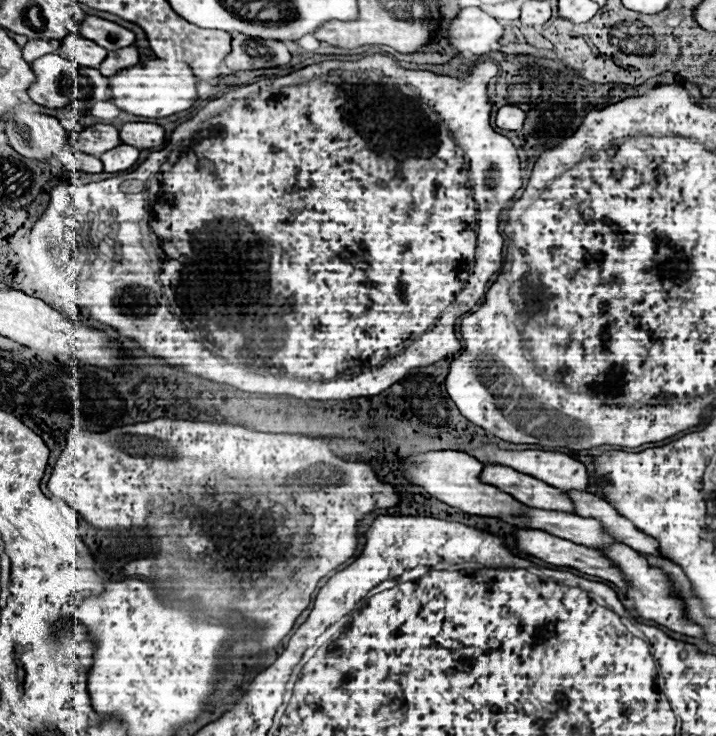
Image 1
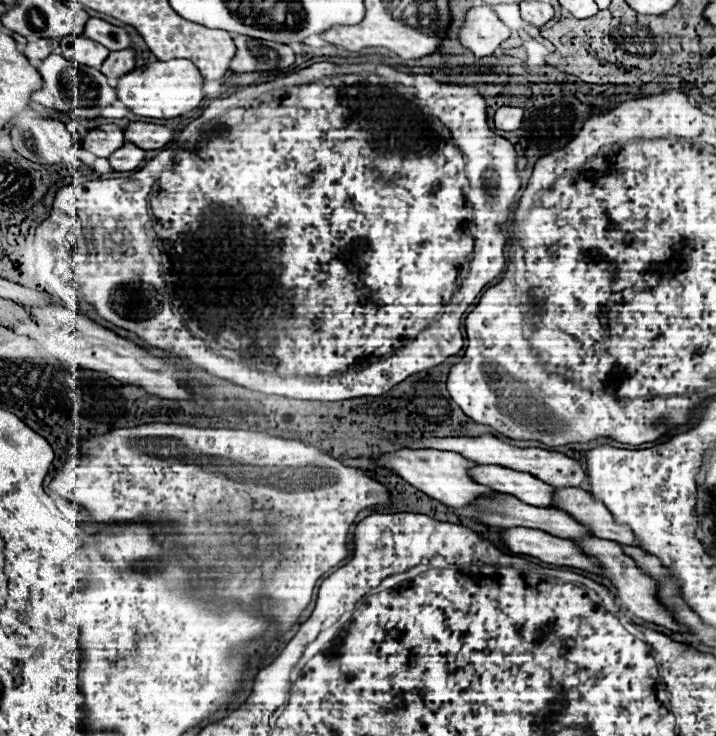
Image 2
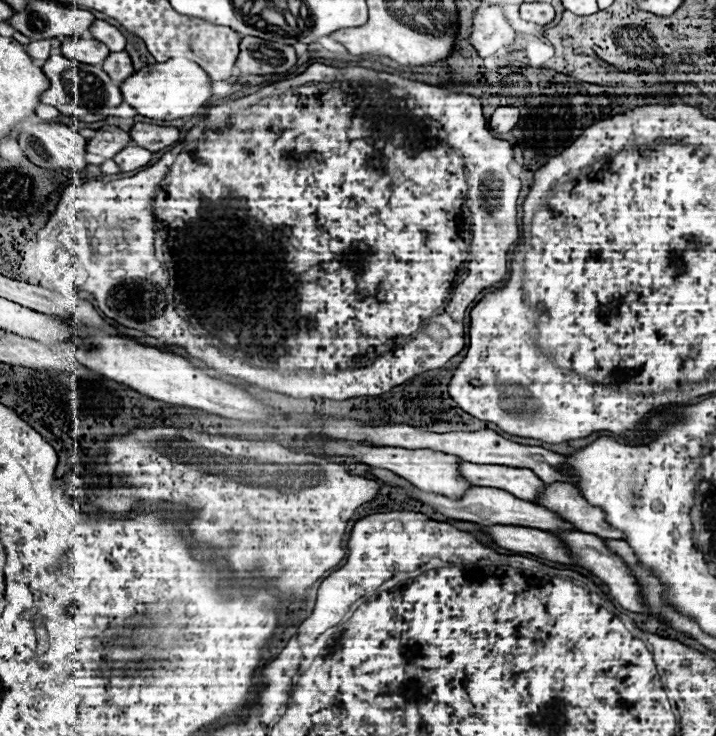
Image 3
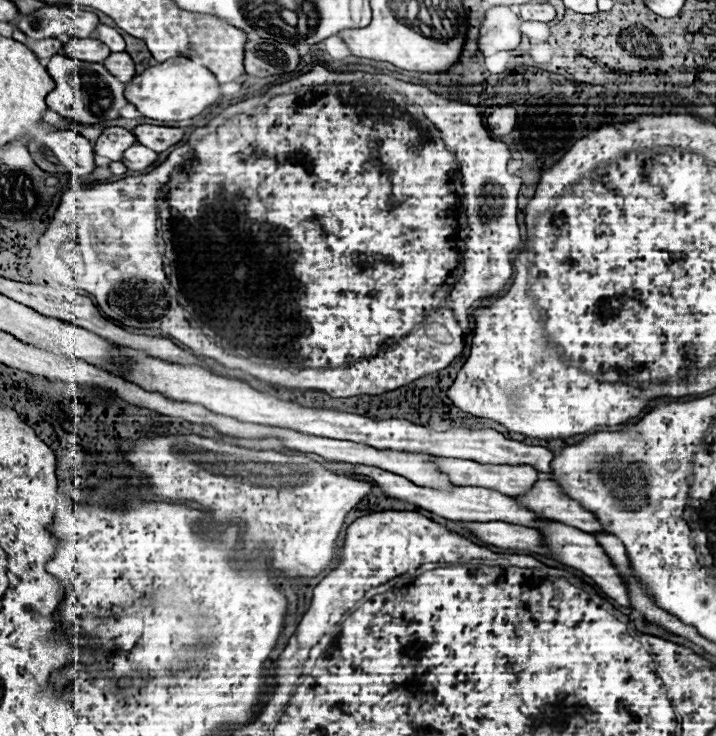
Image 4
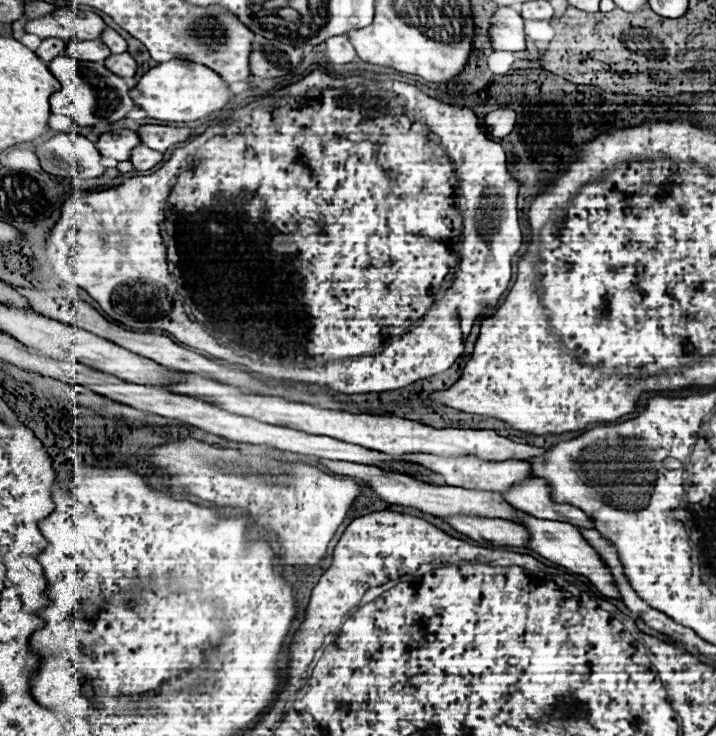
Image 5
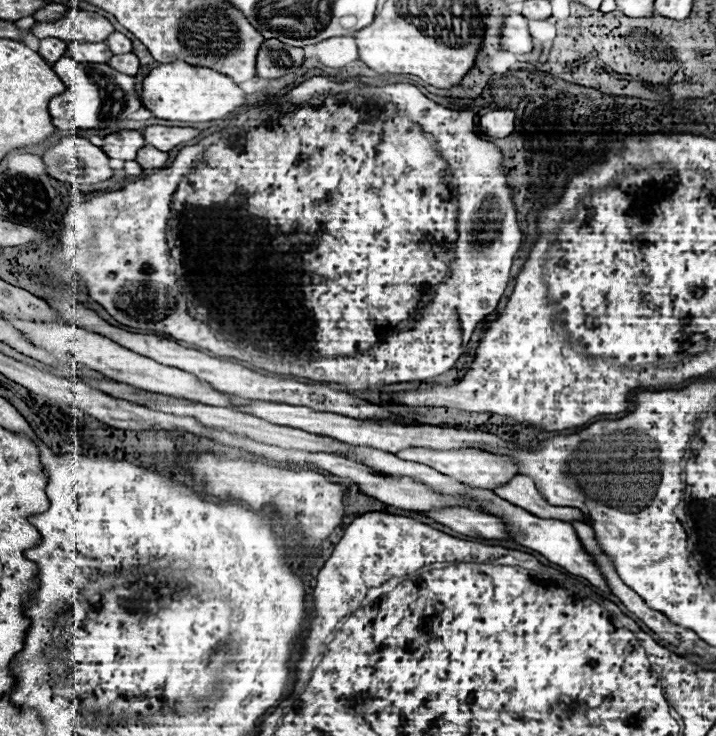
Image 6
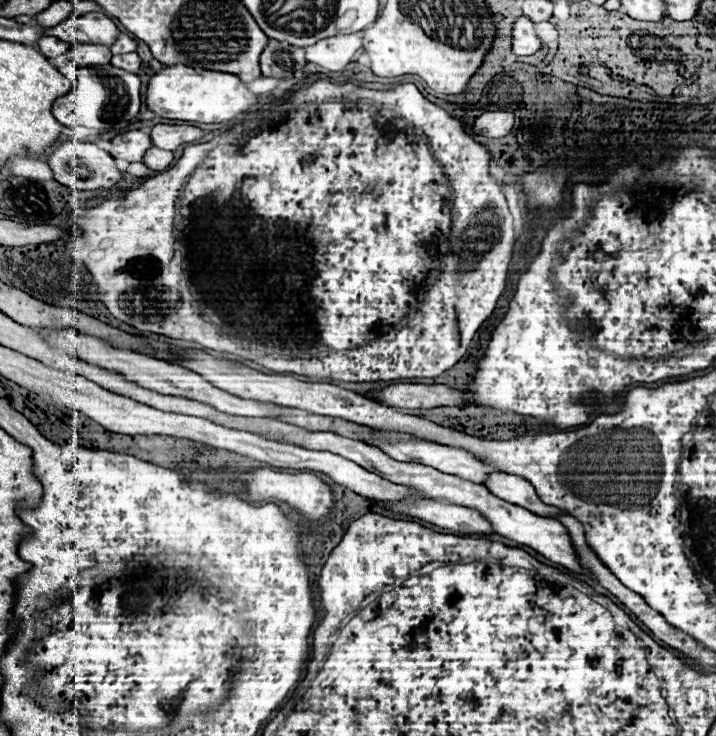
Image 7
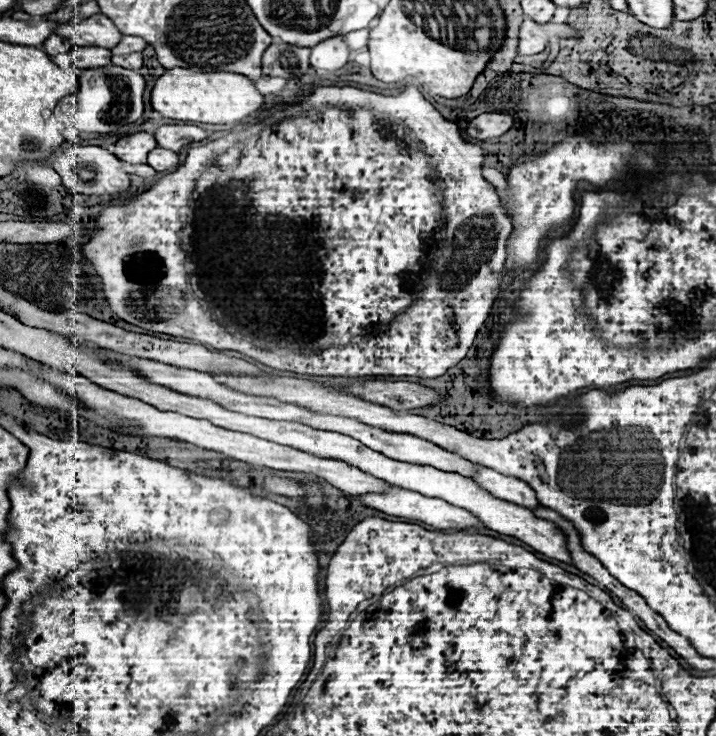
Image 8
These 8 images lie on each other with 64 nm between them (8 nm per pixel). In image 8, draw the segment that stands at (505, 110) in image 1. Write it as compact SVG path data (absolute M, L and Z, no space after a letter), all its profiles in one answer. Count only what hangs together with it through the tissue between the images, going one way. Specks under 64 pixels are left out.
M486 112L476 116L468 128L466 134L470 138L478 138L478 140L488 140L488 138L496 138L502 136L510 130L512 126L512 116L508 114L498 114L498 112Z

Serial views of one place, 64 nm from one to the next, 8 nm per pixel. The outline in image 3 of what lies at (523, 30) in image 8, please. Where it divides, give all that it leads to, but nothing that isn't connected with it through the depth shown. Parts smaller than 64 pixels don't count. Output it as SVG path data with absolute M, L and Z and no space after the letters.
M486 6L474 14L474 30L470 34L470 44L478 50L482 58L510 46L514 38L516 32L506 20L500 6Z

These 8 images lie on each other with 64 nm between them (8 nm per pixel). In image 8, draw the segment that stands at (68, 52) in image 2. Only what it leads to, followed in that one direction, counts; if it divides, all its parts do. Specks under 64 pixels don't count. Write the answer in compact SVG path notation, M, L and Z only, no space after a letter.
M74 46L70 50L72 64L80 70L90 70L90 68L102 68L112 64L112 52L110 50L98 50L94 46Z

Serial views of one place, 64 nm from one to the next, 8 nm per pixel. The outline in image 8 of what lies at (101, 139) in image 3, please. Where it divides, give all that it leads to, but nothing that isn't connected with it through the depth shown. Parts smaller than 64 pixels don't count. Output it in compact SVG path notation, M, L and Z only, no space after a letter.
M138 132L138 134L130 134L130 136L120 138L114 144L114 154L120 160L130 162L130 164L146 164L148 152L154 150L156 146L158 144L156 144L156 138L152 134Z

